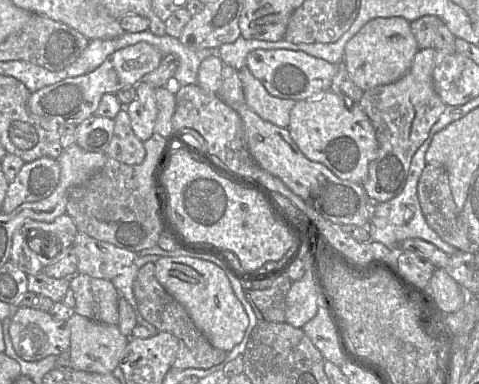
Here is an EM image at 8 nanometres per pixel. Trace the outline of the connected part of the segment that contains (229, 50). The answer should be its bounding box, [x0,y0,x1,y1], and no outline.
[218,35,298,70]

